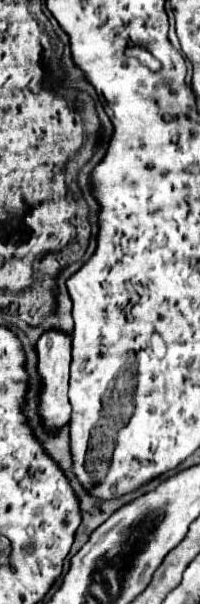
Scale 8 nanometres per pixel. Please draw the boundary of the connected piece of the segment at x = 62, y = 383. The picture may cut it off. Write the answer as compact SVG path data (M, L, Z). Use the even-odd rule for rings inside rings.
M61 329L45 331L37 341L39 353L39 373L43 379L43 395L41 395L41 417L47 427L57 429L65 425L71 417L71 403L67 399L67 383L69 383L69 365L71 365L71 335Z

